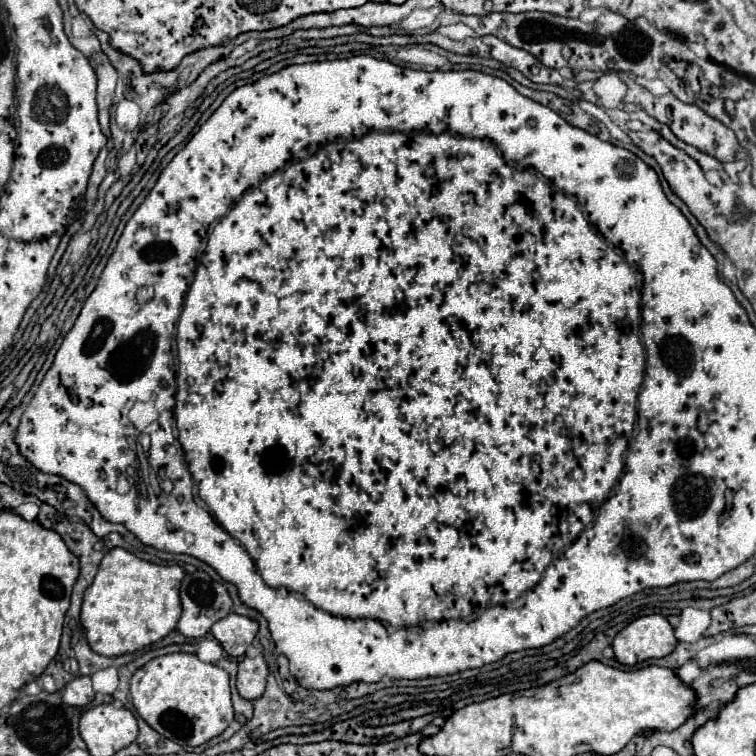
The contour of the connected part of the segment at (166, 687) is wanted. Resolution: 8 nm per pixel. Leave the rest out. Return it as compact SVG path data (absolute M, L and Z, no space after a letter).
M179 652L153 658L133 674L131 696L139 716L163 738L181 746L201 746L233 722L229 674L215 664L201 662L195 654Z

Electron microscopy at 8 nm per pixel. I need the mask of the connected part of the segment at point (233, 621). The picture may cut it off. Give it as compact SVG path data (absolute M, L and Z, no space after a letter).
M231 612L229 616L213 624L211 634L219 640L219 644L231 658L241 658L247 646L253 642L257 630L259 630L259 624L255 620Z

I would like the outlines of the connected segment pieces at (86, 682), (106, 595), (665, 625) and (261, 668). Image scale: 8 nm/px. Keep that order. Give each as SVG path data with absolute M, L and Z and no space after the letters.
M77 676L65 686L63 702L69 704L69 706L83 708L93 698L95 698L95 692L93 692L93 684L91 684L91 676Z
M123 548L109 550L83 598L81 624L87 632L89 646L103 656L121 656L167 636L181 616L179 586L183 576L181 566L151 564Z
M661 614L641 616L625 626L613 638L615 658L621 664L635 666L649 658L663 658L677 646L673 626Z
M261 652L253 658L245 656L239 662L239 672L237 672L237 690L239 690L239 694L247 700L259 698L265 692L267 674L269 674L269 668L267 668L265 658L263 658Z

